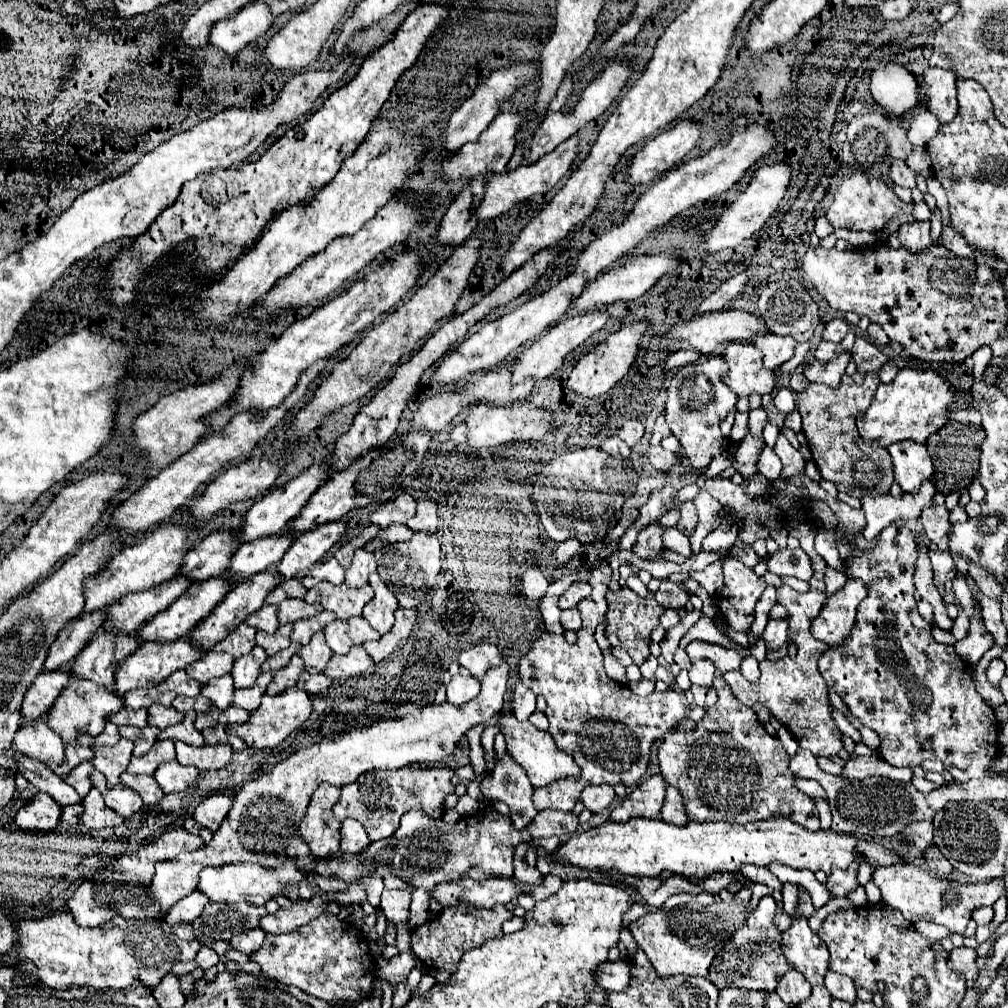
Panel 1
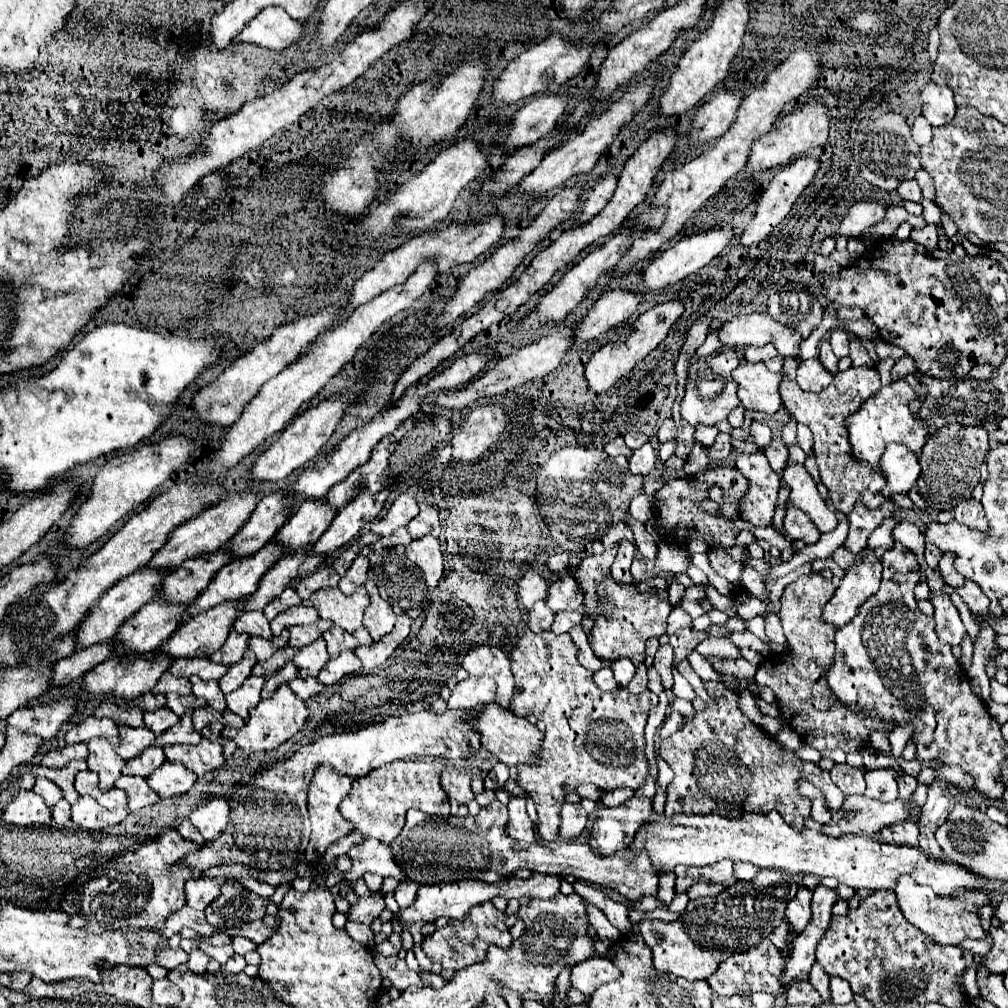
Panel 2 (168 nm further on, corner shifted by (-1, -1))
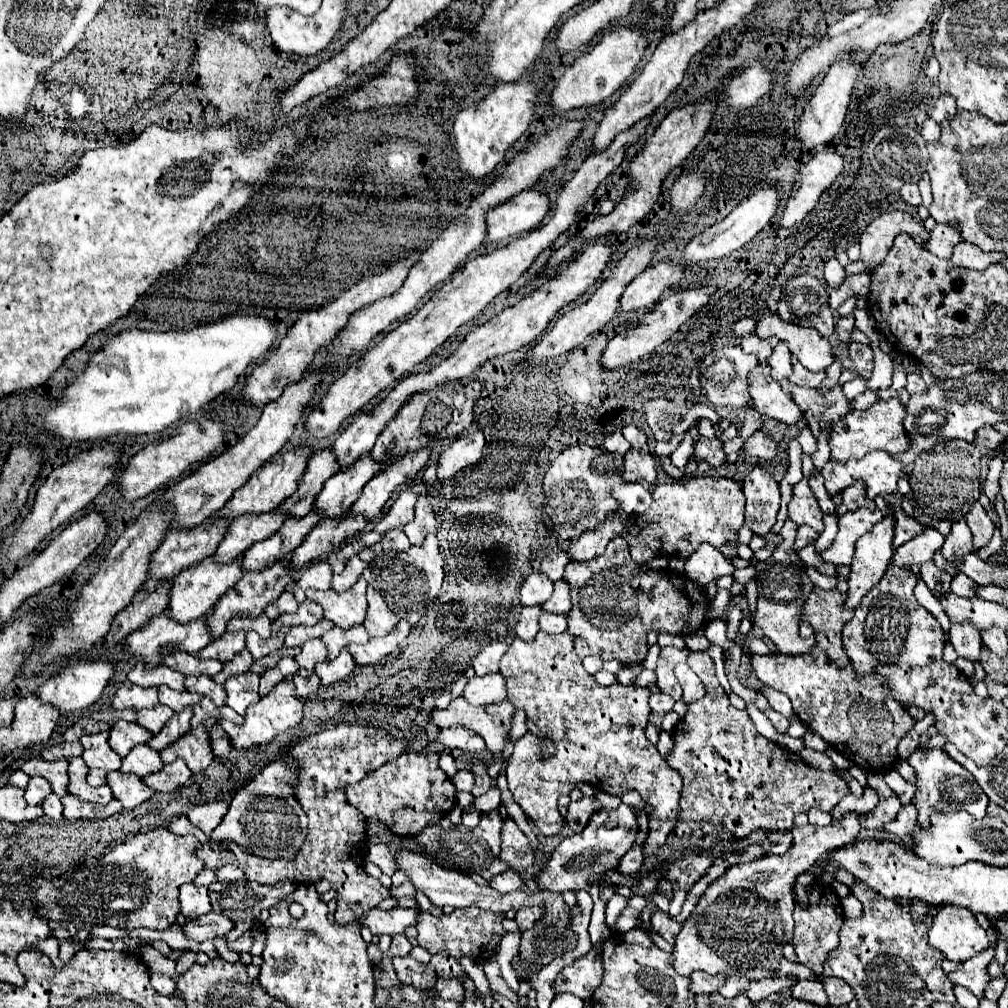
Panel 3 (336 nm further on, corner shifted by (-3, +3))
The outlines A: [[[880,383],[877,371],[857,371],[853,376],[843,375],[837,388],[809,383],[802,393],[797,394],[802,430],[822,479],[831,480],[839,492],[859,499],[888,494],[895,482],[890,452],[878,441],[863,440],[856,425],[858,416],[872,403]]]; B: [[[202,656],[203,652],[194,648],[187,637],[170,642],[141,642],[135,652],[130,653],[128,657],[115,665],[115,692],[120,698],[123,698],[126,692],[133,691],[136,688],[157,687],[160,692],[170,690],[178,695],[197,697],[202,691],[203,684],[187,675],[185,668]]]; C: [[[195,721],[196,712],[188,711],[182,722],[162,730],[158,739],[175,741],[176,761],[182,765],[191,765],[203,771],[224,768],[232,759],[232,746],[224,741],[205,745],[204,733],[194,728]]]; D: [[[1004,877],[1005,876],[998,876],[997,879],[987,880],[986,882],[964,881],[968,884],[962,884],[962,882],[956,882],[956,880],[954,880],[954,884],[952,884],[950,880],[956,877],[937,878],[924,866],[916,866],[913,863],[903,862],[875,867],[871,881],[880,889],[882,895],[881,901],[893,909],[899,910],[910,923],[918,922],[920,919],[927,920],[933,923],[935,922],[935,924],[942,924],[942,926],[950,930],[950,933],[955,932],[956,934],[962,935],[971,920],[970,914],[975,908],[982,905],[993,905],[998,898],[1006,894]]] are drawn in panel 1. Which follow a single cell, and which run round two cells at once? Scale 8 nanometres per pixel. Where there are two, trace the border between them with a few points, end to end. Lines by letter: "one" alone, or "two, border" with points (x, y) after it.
A: one
B: two, border (184, 669), (178, 669), (170, 673), (156, 686)
C: two, border (175, 741), (180, 739), (189, 745), (197, 747), (205, 745)
D: one

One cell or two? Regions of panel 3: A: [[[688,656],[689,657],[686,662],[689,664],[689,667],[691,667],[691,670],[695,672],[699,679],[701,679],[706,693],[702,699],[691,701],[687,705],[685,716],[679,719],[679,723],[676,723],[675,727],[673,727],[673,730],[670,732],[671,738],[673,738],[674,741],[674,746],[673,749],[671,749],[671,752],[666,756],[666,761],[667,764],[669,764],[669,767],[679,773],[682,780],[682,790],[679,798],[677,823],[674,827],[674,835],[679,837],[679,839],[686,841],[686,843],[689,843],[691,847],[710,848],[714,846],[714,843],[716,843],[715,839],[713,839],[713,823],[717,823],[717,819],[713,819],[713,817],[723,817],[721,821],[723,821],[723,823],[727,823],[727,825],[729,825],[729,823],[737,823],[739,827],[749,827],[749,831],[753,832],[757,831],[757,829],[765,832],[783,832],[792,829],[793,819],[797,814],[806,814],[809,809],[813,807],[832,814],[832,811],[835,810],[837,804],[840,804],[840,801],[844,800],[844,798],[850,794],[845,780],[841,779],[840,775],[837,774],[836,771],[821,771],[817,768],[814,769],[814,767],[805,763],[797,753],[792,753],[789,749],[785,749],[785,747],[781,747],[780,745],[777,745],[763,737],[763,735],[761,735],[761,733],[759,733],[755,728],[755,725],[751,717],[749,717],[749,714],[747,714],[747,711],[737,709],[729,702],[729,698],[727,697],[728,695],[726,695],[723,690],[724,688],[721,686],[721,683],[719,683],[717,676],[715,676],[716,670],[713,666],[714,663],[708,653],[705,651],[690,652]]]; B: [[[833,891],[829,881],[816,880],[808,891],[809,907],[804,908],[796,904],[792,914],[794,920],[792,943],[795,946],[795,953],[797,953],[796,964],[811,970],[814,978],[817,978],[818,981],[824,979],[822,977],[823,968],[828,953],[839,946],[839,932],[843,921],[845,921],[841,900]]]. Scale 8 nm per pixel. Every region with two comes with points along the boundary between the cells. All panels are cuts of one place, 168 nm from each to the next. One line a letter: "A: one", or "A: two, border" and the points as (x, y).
A: one
B: one

